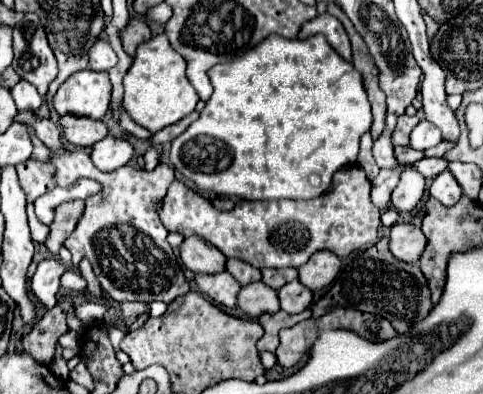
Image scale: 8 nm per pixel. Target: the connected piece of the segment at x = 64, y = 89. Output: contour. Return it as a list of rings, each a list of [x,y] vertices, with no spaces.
[[[81,71],[73,73],[55,93],[53,107],[59,115],[83,115],[103,119],[111,103],[111,83],[105,73]]]

